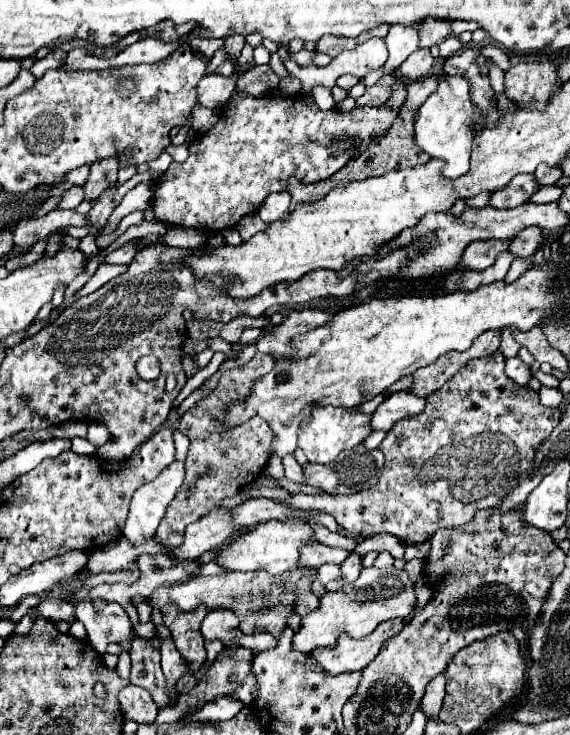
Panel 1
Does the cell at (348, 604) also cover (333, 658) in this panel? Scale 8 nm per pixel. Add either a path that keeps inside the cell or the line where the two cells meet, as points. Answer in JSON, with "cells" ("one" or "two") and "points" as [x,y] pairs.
{"cells":"two","points":[[309,656],[317,648],[334,648],[337,640],[342,635],[349,635],[353,638],[363,637],[369,635],[383,622],[395,618],[404,618]]}

